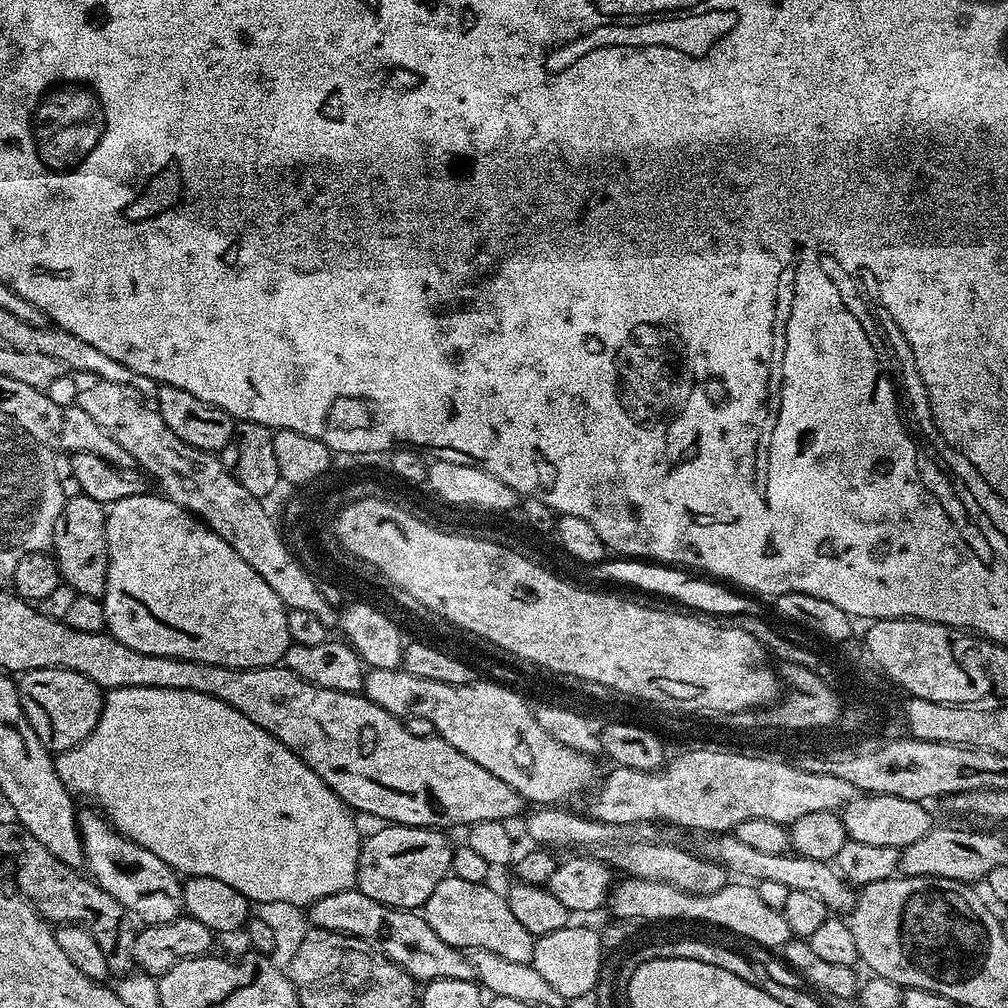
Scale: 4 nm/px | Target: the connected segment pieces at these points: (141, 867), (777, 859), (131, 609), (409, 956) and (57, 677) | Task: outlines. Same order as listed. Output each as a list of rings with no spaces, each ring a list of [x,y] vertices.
[[[81,807],[78,812],[86,868],[91,879],[102,886],[106,894],[118,898],[118,902],[145,925],[169,923],[180,918],[184,912],[184,885],[178,873],[162,862],[158,854],[150,854],[150,850],[117,832],[95,807],[92,808]]]
[[[716,834],[704,844],[709,857],[727,868],[733,877],[743,878],[748,882],[767,882],[769,880],[785,885],[790,892],[803,890],[809,894],[815,894],[821,902],[826,902],[829,913],[848,914],[851,913],[856,904],[857,893],[853,885],[844,879],[829,861],[815,860],[798,856],[791,851],[782,854],[765,854],[759,850],[753,850],[746,846],[734,834]]]
[[[145,494],[143,496],[127,496],[117,504],[107,509],[106,546],[108,547],[108,573],[106,574],[106,590],[103,594],[104,609],[106,610],[107,631],[118,642],[138,650],[142,654],[158,654],[159,656],[177,656],[187,660],[201,660],[211,664],[221,664],[227,668],[271,668],[283,661],[288,645],[292,643],[290,630],[286,630],[288,609],[262,582],[259,574],[248,565],[230,545],[216,532],[211,532],[207,524],[196,519],[192,513],[179,508],[173,500],[163,494]]]
[[[355,887],[342,890],[338,894],[326,894],[326,898],[318,898],[307,909],[307,920],[313,928],[330,930],[331,932],[345,932],[348,936],[357,936],[370,942],[382,954],[386,954],[398,966],[402,966],[417,982],[430,980],[472,980],[472,961],[461,949],[450,946],[430,930],[419,911],[407,908],[391,908],[382,902],[374,902],[374,898],[366,898]]]
[[[35,668],[19,677],[22,710],[34,726],[34,734],[49,752],[59,754],[78,746],[98,726],[105,693],[82,674],[69,668]]]

